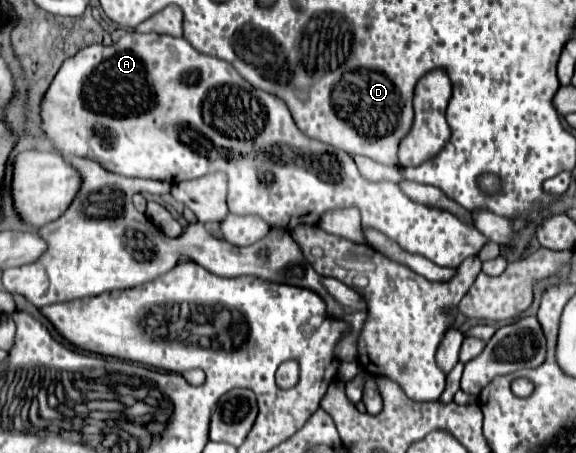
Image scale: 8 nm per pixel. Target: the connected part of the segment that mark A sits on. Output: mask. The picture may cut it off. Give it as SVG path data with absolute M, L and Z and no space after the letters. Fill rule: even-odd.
M126 32L118 42L114 42L112 46L86 46L82 50L78 50L74 56L66 58L64 64L60 66L58 74L54 76L52 84L48 86L42 102L40 102L40 130L42 134L54 142L54 150L58 154L62 154L64 158L70 156L82 156L88 160L94 160L96 164L102 164L102 168L106 168L108 172L118 172L122 176L136 176L136 178L150 178L150 180L166 180L170 184L178 184L184 180L192 180L192 178L200 178L206 176L208 172L214 170L224 170L228 174L230 180L230 190L228 190L228 206L232 214L254 214L260 216L262 220L266 220L270 226L280 226L284 230L292 230L298 224L316 224L318 218L330 210L330 208L346 208L346 206L358 206L362 212L362 222L366 228L376 228L382 234L386 234L388 238L392 238L394 242L398 242L406 252L410 254L420 254L426 256L428 260L432 260L438 266L444 268L456 268L464 258L468 256L476 256L480 252L480 248L486 244L486 236L480 234L474 226L468 226L464 222L460 222L456 216L452 216L446 210L436 210L436 208L428 208L422 204L412 202L394 182L366 182L360 174L358 168L352 160L350 154L340 152L338 148L330 148L328 144L322 144L320 140L314 138L306 138L298 126L294 124L290 110L286 108L286 104L268 92L262 92L258 88L254 88L252 84L248 84L236 70L232 64L202 54L198 50L194 50L190 46L188 40L184 38L176 38L176 36L166 36L166 34L138 34L138 32Z

